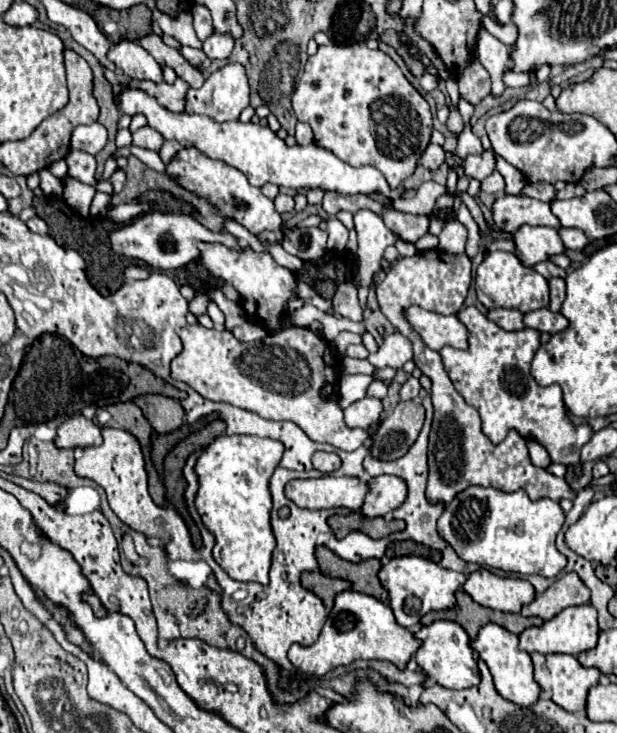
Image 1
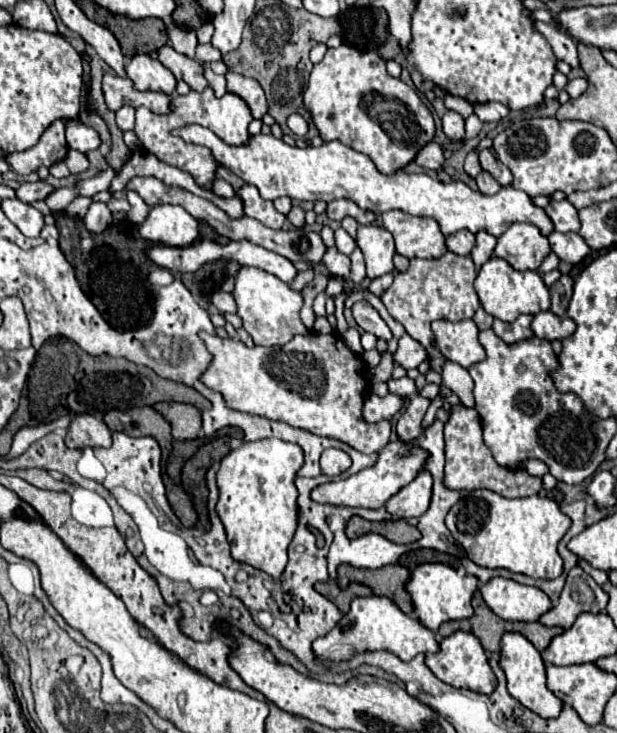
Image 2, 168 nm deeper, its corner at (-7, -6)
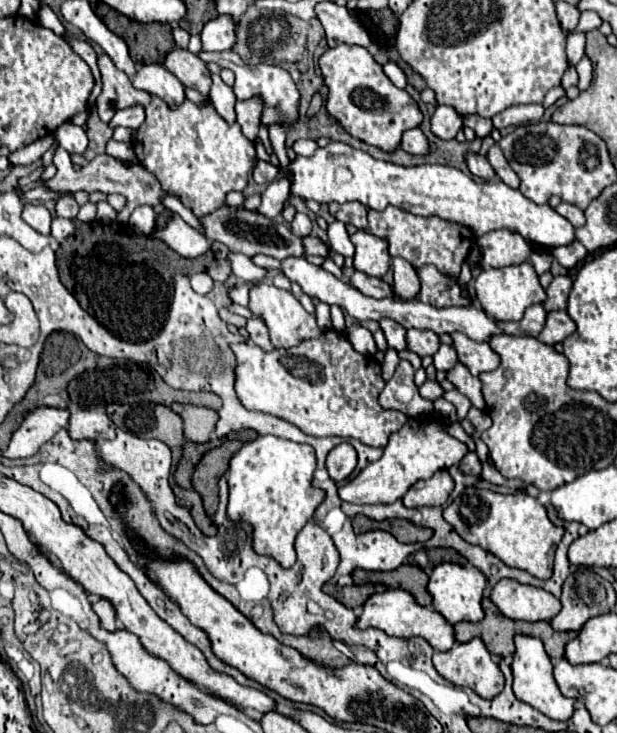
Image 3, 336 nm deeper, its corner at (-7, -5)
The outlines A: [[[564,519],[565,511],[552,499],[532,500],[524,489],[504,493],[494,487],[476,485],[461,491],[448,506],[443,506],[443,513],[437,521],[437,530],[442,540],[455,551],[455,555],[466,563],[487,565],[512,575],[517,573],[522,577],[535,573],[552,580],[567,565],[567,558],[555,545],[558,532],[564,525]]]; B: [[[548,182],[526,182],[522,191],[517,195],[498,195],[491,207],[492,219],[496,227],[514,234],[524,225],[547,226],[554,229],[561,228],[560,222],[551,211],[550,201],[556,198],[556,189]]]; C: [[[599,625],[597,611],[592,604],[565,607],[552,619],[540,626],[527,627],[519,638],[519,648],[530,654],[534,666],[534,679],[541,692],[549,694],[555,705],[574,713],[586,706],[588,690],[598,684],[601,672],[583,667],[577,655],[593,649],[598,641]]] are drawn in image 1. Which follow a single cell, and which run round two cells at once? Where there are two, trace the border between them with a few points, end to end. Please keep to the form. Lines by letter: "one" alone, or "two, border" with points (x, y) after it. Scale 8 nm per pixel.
A: one
B: two, border (518, 196), (530, 196), (548, 202)
C: two, border (530, 654), (534, 651), (543, 654), (564, 652), (576, 656)

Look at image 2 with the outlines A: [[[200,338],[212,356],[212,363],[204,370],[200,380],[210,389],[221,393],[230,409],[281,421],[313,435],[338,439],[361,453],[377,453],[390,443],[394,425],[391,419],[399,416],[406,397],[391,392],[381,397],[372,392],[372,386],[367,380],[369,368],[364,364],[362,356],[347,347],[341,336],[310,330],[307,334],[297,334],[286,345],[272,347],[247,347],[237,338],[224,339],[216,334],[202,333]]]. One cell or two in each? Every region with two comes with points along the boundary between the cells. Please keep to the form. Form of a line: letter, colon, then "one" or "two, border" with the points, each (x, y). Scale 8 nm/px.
A: two, border (372, 392), (362, 404), (362, 417), (369, 422), (385, 418), (390, 420)

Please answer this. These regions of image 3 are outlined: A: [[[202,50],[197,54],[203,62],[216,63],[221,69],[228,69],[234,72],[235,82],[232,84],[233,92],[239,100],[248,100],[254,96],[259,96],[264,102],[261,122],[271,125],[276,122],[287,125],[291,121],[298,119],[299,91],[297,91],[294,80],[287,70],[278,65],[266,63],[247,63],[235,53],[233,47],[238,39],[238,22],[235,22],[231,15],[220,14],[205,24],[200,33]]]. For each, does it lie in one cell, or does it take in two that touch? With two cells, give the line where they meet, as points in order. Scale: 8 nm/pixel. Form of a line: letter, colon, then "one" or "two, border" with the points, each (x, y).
A: two, border (202, 50), (217, 51), (231, 50)

